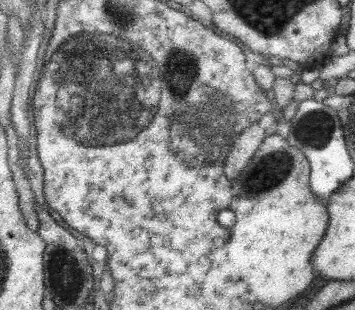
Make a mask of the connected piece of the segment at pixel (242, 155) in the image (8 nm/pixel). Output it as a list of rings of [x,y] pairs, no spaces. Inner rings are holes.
[[[257,122],[238,134],[238,138],[234,139],[234,147],[230,150],[230,155],[226,159],[225,173],[230,179],[237,178],[238,174],[245,169],[250,158],[260,149],[264,137],[266,135]]]

